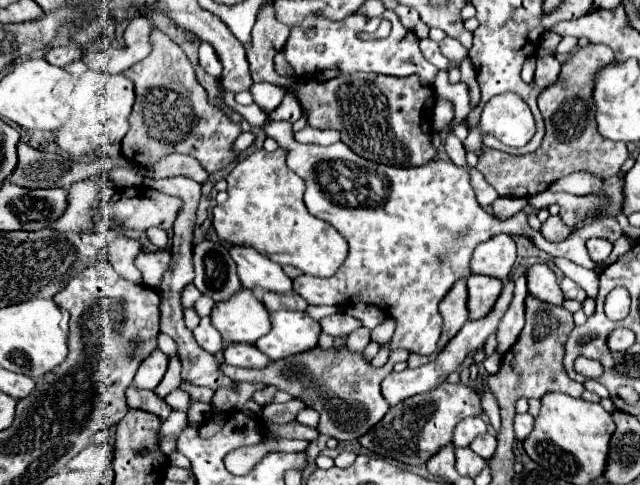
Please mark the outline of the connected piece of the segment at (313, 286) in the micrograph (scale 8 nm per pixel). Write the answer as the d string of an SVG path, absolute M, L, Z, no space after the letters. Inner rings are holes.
M286 121L270 123L264 131L286 149L288 167L306 181L304 203L308 211L334 225L348 241L348 257L336 275L328 278L300 275L294 279L294 291L310 305L354 305L362 301L380 307L386 315L394 317L398 325L394 337L386 343L390 349L402 347L406 351L416 351L418 355L434 353L442 321L438 313L440 299L448 293L454 281L470 275L468 263L474 247L496 233L530 235L536 247L548 255L566 257L590 270L598 264L589 257L586 241L590 237L602 237L614 243L623 234L614 217L604 217L576 229L562 243L550 243L542 239L540 231L528 227L524 211L508 221L496 221L492 213L476 203L468 175L478 159L470 152L467 152L464 167L456 167L452 161L432 159L422 167L404 169L358 157L342 141L328 147L298 143ZM322 163L328 165L326 171L320 169ZM334 163L342 163L358 173L360 187L346 187L346 179L338 177Z

